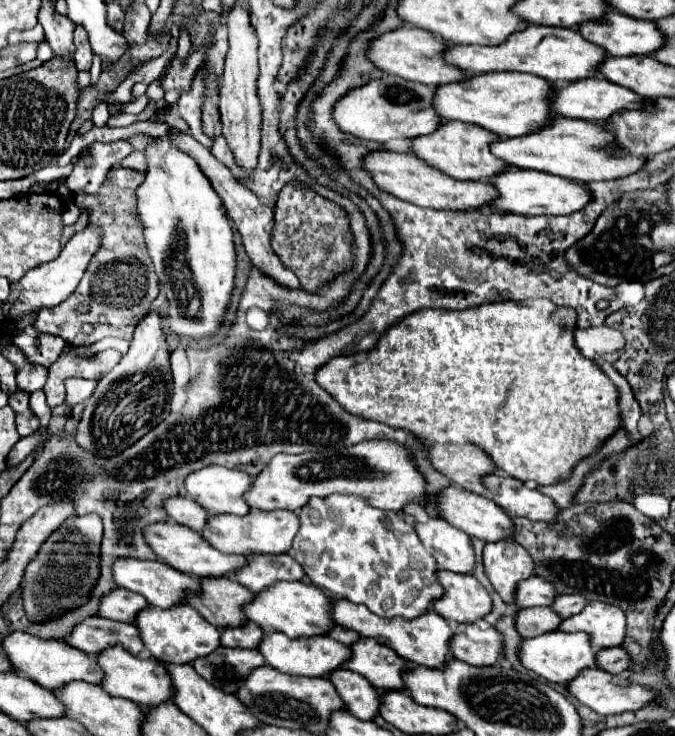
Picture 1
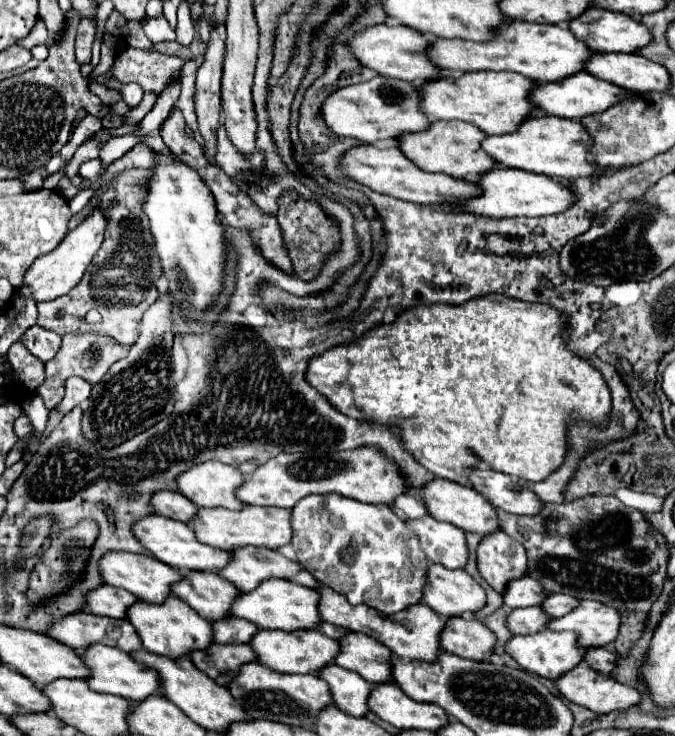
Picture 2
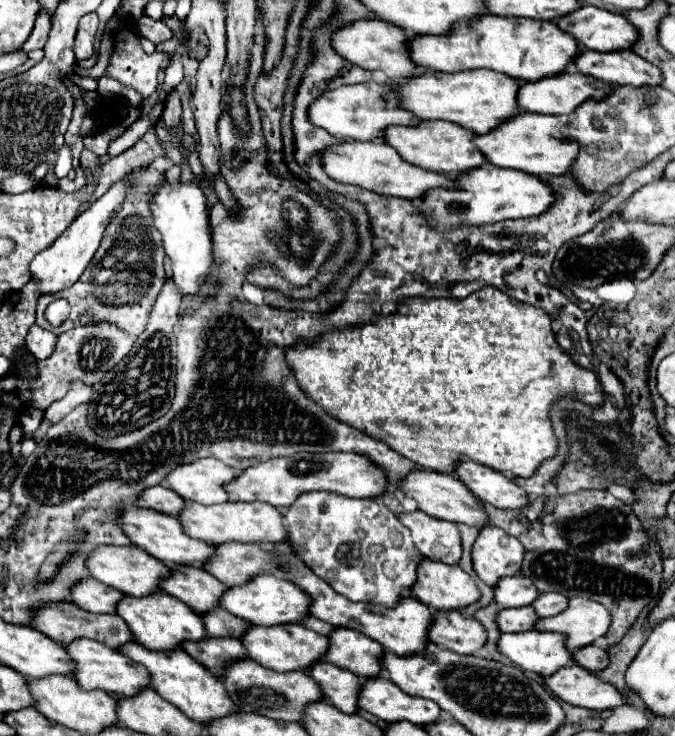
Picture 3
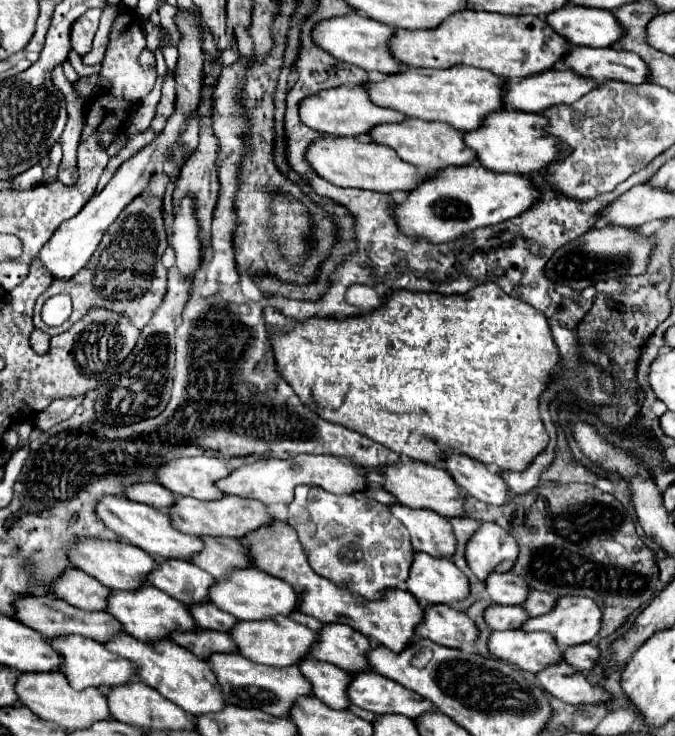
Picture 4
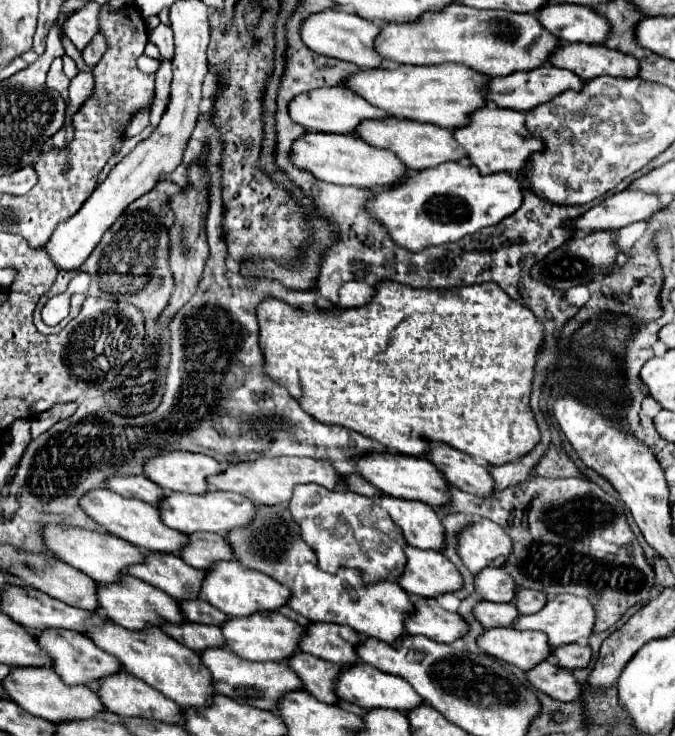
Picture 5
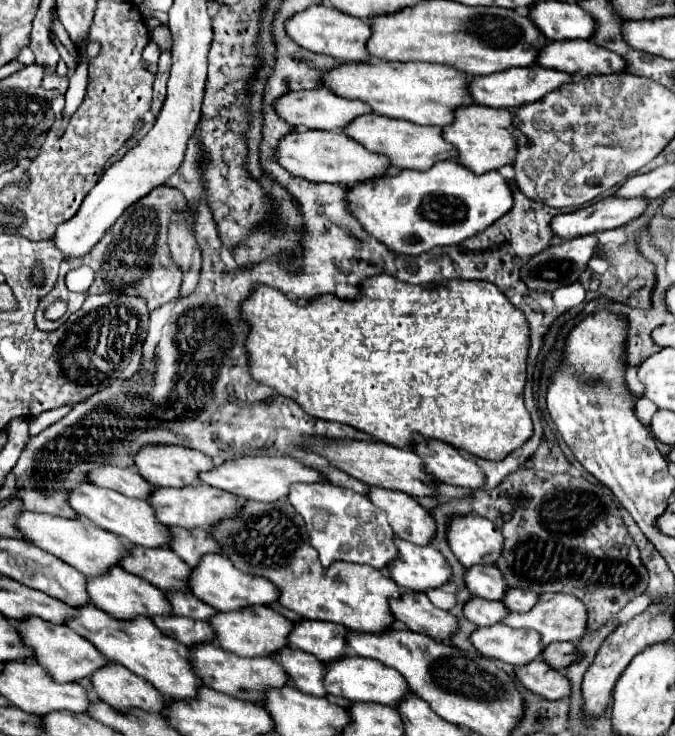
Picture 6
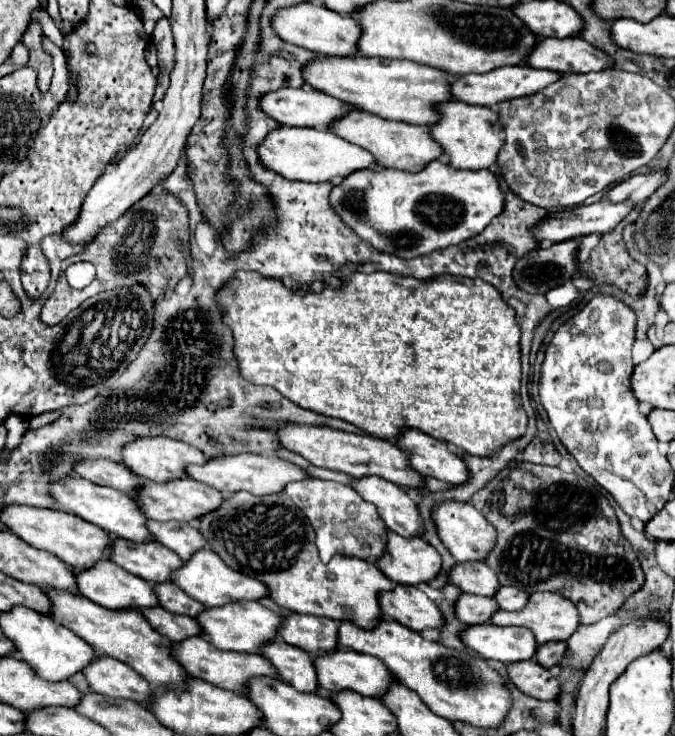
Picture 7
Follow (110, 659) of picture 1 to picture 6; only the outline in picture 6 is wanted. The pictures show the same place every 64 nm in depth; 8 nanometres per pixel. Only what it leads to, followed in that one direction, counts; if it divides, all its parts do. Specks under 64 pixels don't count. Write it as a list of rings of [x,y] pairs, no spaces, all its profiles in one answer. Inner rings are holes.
[[[28,616],[24,620],[16,620],[16,632],[20,634],[22,642],[32,650],[32,662],[40,664],[56,682],[74,682],[84,676],[90,676],[94,670],[104,666],[108,660],[96,650],[94,644],[66,628],[64,624],[52,624],[40,620],[38,616]]]

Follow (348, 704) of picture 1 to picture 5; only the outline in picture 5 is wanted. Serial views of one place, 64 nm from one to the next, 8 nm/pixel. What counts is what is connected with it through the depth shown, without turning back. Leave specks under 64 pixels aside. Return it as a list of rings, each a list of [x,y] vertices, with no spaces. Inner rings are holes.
[[[296,650],[286,664],[298,674],[298,678],[302,680],[302,688],[316,696],[318,700],[324,700],[328,704],[336,702],[336,694],[332,692],[332,676],[336,676],[338,666],[324,662],[312,654],[300,654],[300,650]]]

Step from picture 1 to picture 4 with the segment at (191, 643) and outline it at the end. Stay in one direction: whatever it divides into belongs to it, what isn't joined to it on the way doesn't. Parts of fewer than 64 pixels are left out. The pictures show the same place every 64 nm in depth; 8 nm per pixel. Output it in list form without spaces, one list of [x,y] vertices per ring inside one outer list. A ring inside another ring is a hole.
[[[142,584],[136,590],[110,590],[110,596],[106,600],[106,612],[116,620],[120,620],[122,628],[128,634],[144,642],[166,638],[168,632],[172,630],[196,628],[192,616],[188,616],[188,606],[184,606],[182,602],[176,602],[172,596],[164,594],[162,590],[150,584]]]

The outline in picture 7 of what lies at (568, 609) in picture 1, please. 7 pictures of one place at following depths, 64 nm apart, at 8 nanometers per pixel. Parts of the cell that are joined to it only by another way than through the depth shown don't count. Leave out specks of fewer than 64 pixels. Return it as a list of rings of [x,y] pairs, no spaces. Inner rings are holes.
[[[500,586],[492,598],[496,600],[496,604],[498,604],[502,610],[520,610],[520,608],[526,604],[528,594],[526,594],[524,590],[520,590],[520,588]]]

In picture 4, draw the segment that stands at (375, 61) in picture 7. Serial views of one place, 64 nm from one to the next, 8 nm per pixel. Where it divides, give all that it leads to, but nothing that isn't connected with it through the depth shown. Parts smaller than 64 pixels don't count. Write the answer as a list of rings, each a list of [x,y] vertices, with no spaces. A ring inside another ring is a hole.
[[[452,66],[444,70],[436,68],[404,68],[398,74],[388,74],[380,82],[368,80],[364,84],[370,100],[382,108],[402,112],[406,118],[420,118],[426,122],[444,122],[456,130],[472,130],[480,122],[480,116],[504,108],[500,88],[504,80],[488,70],[476,70],[472,66]]]

